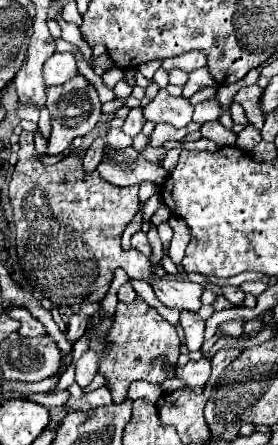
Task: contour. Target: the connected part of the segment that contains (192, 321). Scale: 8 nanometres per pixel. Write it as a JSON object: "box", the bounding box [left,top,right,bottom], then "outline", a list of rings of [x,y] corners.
{"box":[180,310,206,352],"outline":[[[182,310],[182,312],[180,312],[180,324],[182,324],[184,334],[186,334],[188,350],[190,350],[190,352],[200,350],[200,348],[202,348],[202,342],[204,342],[206,322],[204,322],[198,314],[192,314],[192,312],[188,312],[188,310]]]}

